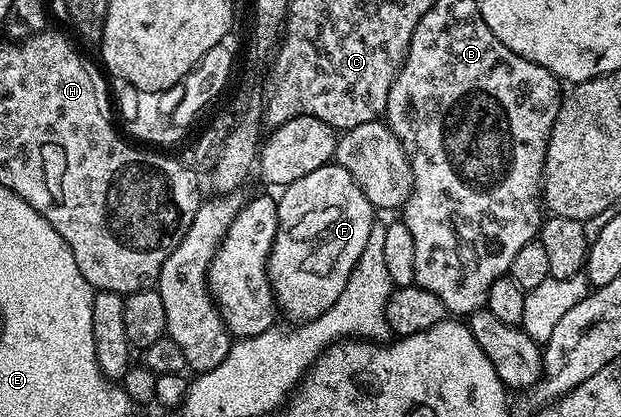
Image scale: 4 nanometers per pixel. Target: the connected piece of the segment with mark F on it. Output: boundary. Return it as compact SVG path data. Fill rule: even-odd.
M335 161L299 177L299 181L289 184L280 192L277 199L277 236L271 245L269 254L269 284L273 287L273 298L276 306L293 321L317 319L329 307L339 301L351 273L357 268L363 249L367 249L367 237L375 229L373 223L375 208L373 202L365 196L365 191Z

